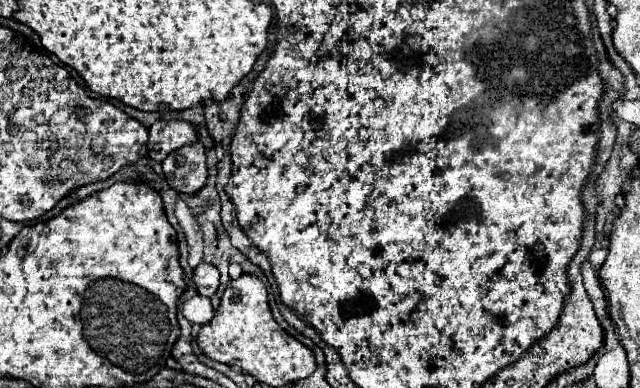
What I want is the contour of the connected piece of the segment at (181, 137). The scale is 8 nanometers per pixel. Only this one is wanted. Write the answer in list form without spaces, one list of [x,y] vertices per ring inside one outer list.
[[[155,121],[149,127],[149,157],[153,161],[163,161],[171,151],[191,145],[197,141],[195,127],[187,121]]]

